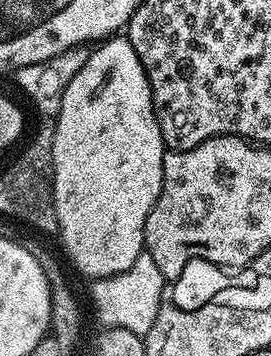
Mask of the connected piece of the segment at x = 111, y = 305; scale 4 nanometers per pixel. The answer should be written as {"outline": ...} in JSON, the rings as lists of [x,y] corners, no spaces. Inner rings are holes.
{"outline":[[[144,250],[133,261],[129,271],[118,273],[117,276],[96,278],[90,285],[91,307],[95,316],[106,326],[123,328],[133,331],[139,336],[146,336],[156,324],[156,317],[163,304],[167,279],[161,275],[153,255]],[[163,295],[163,298],[161,298]]]}

